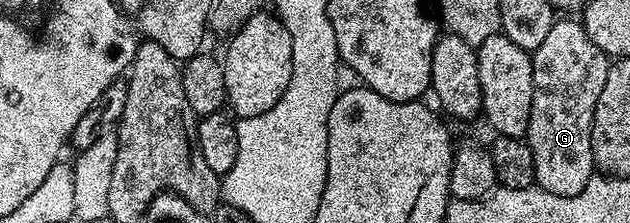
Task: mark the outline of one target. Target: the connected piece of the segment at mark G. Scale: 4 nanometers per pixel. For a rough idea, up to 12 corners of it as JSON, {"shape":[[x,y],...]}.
{"shape":[[576,19],[532,53],[535,184],[578,195],[610,58]]}

